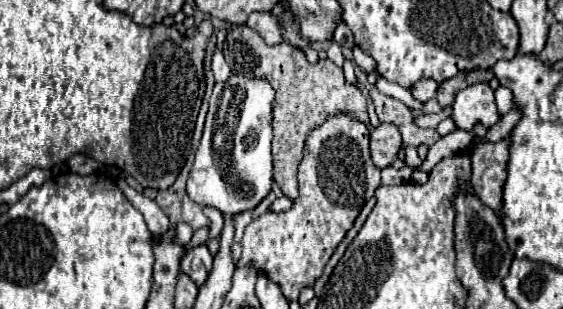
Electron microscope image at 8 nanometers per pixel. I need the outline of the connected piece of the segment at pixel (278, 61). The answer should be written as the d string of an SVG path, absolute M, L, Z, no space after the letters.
M234 26L224 44L224 56L230 64L232 74L244 76L244 78L264 78L272 84L276 96L274 96L274 108L272 108L272 128L274 128L274 142L272 142L272 154L274 154L274 180L288 198L298 196L298 166L304 158L304 144L308 134L320 126L326 118L334 114L348 112L354 120L360 120L362 124L370 124L368 112L366 112L366 98L358 90L358 86L348 84L344 80L342 68L338 68L330 60L320 60L318 64L310 64L304 56L304 52L292 48L290 44L274 44L268 46L258 32L250 30L248 26Z

